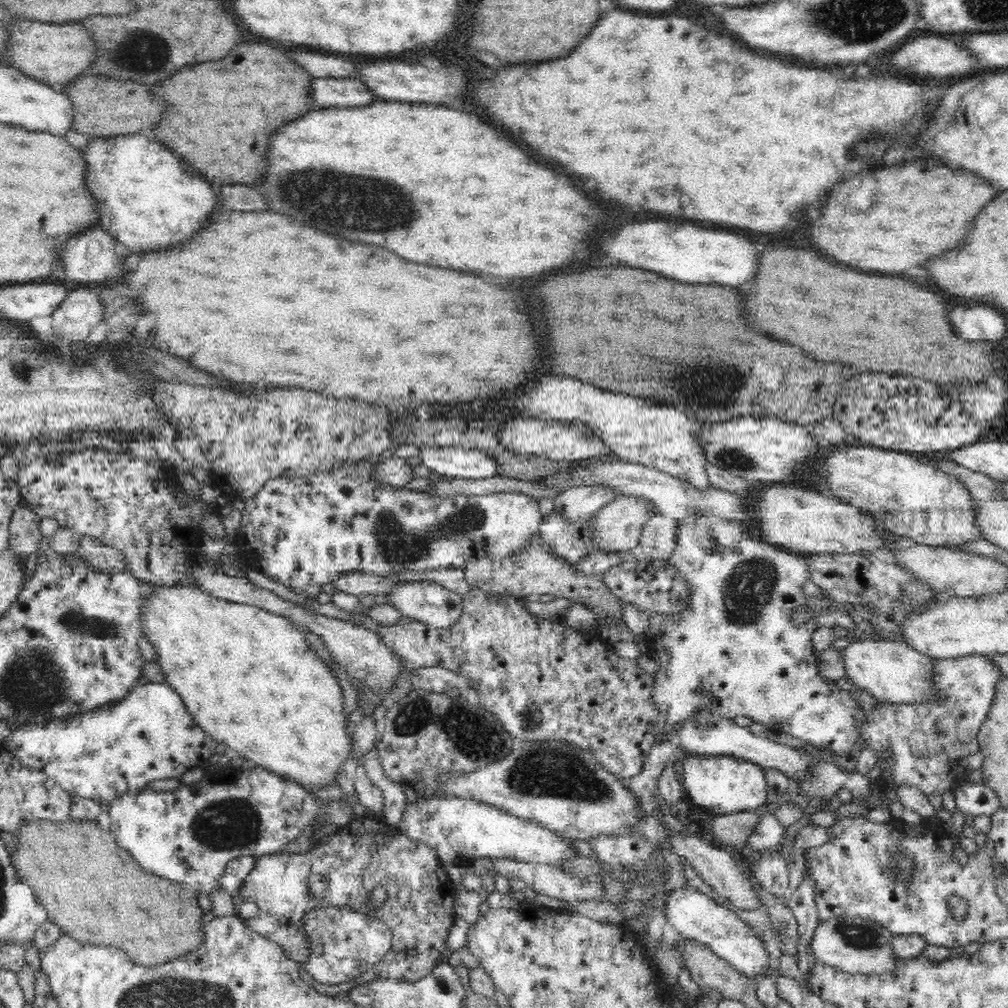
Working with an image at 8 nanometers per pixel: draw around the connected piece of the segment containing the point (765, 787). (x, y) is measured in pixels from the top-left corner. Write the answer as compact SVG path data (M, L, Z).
M688 755L683 760L683 789L691 802L712 815L758 811L768 804L769 783L764 768L734 756Z

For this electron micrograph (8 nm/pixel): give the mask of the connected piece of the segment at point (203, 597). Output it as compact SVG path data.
M174 584L172 586L160 585L160 590L148 600L147 604L144 604L144 625L146 625L146 632L144 632L146 638L156 648L156 658L162 671L166 673L166 682L182 695L188 711L199 727L206 731L213 740L234 749L238 753L238 757L251 760L267 768L269 772L295 781L306 791L320 790L320 788L326 788L332 784L338 785L338 780L342 774L352 776L353 769L357 767L358 763L363 767L363 761L366 757L357 757L351 721L350 717L346 716L344 694L338 677L334 676L330 666L322 658L318 658L316 652L312 651L310 642L304 637L305 633L300 632L296 625L284 615L278 615L252 604L238 604L237 602L214 598L211 594L206 594L192 584L188 586Z

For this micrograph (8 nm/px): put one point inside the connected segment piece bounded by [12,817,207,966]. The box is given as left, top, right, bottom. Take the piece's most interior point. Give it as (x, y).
(95, 891)

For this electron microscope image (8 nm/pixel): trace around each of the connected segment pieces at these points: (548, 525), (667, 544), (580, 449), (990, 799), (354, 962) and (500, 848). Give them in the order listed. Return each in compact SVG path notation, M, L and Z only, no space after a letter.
M553 512L544 517L538 533L544 537L550 551L576 565L582 558L598 551L594 516L596 514L585 521L570 521L561 512Z
M654 515L644 524L639 540L638 555L653 559L666 559L678 546L678 521L662 515Z
M516 416L502 424L500 440L506 448L512 451L552 460L571 461L612 455L612 449L608 447L606 441L596 434L597 432L592 431L586 423L580 423L576 419L567 421Z
M965 780L965 784L954 792L956 807L964 812L964 815L990 816L1000 808L998 794L988 788L984 782L971 784Z
M326 907L304 916L304 934L310 941L310 958L305 966L317 981L335 985L367 973L392 944L392 929L374 916L351 911L348 907Z
M451 795L407 801L398 829L434 848L444 866L469 865L475 858L510 858L518 862L560 866L563 870L564 865L570 866L582 859L576 846L554 831L475 800Z

